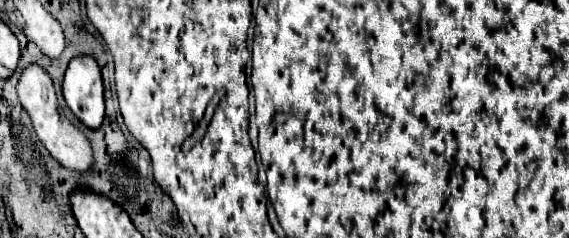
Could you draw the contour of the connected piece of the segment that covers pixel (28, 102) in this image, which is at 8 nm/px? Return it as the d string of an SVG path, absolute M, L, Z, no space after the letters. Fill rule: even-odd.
M30 63L18 81L18 99L22 103L22 107L26 109L26 113L32 119L32 125L36 129L38 139L44 143L44 147L50 151L50 155L60 161L60 165L74 169L74 171L86 171L92 165L92 149L88 139L84 137L84 133L80 129L76 129L62 113L58 99L56 99L56 91L54 91L54 81L52 77L36 63Z

